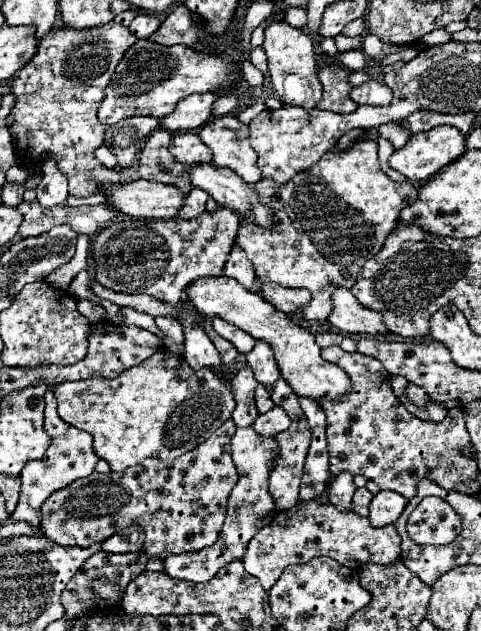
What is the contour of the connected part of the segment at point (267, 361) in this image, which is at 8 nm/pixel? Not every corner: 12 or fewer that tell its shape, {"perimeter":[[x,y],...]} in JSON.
{"perimeter":[[256,342],[246,354],[246,364],[256,380],[272,388],[280,378],[272,348]]}

